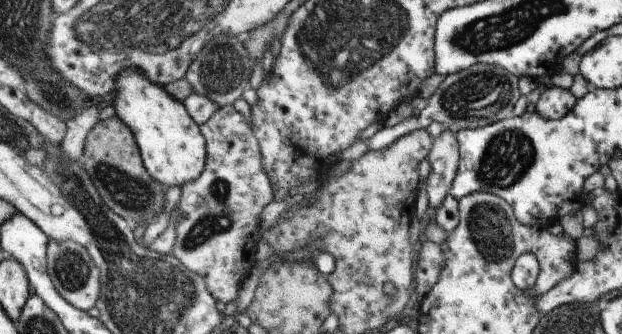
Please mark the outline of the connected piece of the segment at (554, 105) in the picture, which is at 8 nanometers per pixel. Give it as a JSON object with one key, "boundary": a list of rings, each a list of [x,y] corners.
{"boundary":[[[549,86],[536,103],[536,112],[545,119],[558,120],[575,107],[577,98],[570,89]]]}

